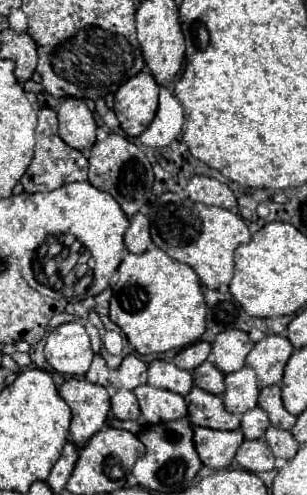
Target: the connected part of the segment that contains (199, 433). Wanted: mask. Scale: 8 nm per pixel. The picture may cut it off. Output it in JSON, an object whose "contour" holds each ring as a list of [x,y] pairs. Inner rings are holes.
{"contour":[[[195,427],[195,449],[201,457],[201,461],[209,467],[229,467],[235,459],[237,447],[243,441],[241,429],[223,431],[223,429],[207,429],[207,427]]]}

